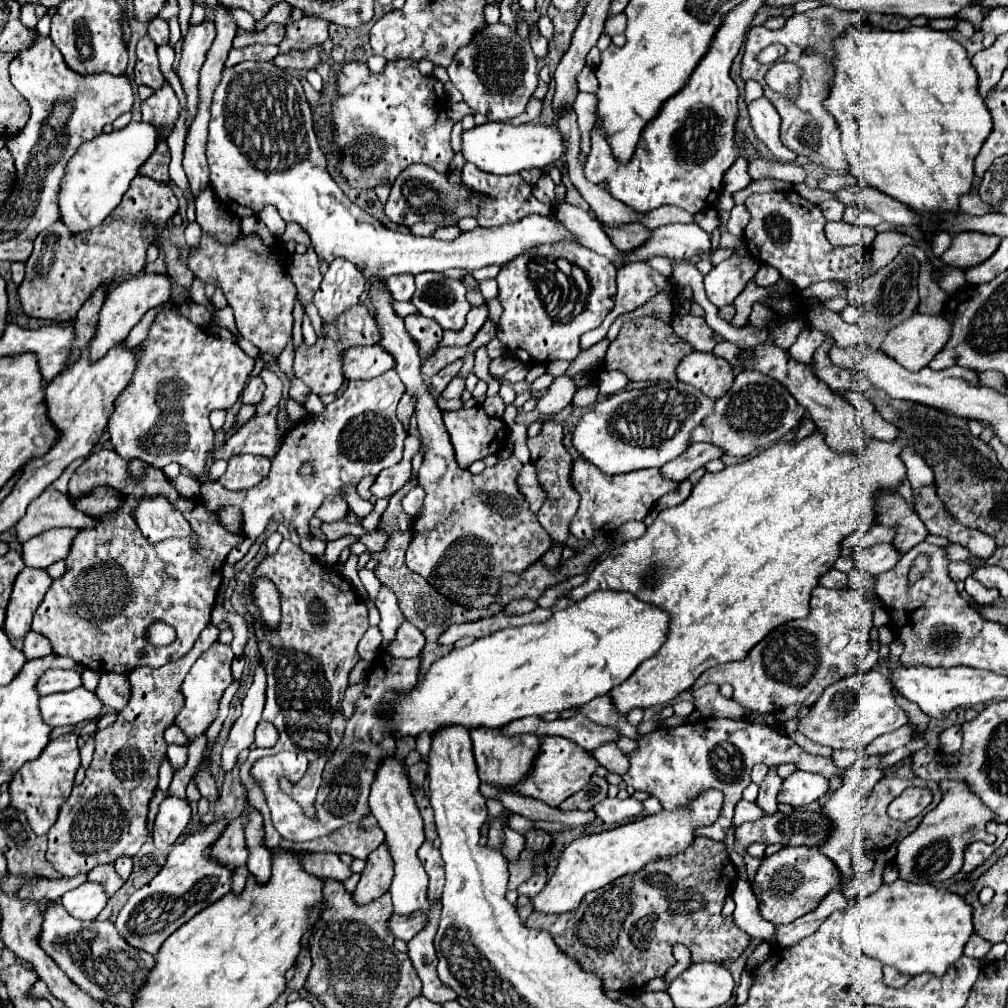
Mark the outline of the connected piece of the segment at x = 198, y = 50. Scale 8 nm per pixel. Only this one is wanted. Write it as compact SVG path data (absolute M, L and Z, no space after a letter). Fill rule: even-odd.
M204 20L200 24L192 24L184 42L182 42L182 60L180 60L180 68L178 68L178 78L180 84L186 92L188 98L188 108L190 108L190 116L188 122L192 122L194 114L196 114L196 104L198 104L198 72L206 60L206 52L212 44L216 36L214 30L214 22L212 20Z

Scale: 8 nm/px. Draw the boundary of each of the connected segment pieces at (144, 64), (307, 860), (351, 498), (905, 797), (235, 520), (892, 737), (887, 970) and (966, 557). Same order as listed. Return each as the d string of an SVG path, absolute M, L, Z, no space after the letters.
M150 36L140 38L136 54L138 54L138 62L134 68L134 80L138 86L145 85L153 90L160 89L166 84L166 78L162 76L160 68L158 68L158 54L156 54L156 44L150 40Z
M306 852L304 856L304 869L316 876L328 876L328 878L338 878L344 882L348 876L352 876L350 866L346 866L338 854L331 852Z
M350 490L350 492L346 492L346 494L348 494L346 502L348 502L348 506L350 506L350 510L352 510L354 514L358 514L358 516L368 516L370 512L374 512L374 504L370 504L368 500L362 500L362 498L356 494L356 490Z
M906 788L896 800L890 802L888 814L896 820L910 820L918 816L932 802L932 794L926 788Z
M224 506L218 510L218 516L230 534L244 536L244 532L242 532L242 510L238 510L238 506Z
M908 724L894 730L894 732L878 736L874 742L870 742L866 746L866 756L870 756L870 754L886 754L886 752L892 752L892 750L896 750L900 746L906 746L912 740L912 736L914 736L914 732L912 732L912 728Z
M884 966L884 982L886 986L892 986L892 988L902 988L910 978L902 976L898 970L894 970L892 966Z
M948 544L946 552L948 552L948 558L954 560L954 562L962 560L962 562L974 562L978 566L980 566L980 562L984 562L982 558L972 558L972 554L964 546L958 546L958 544Z

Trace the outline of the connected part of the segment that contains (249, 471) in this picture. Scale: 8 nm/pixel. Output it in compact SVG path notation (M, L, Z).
M252 454L234 456L228 460L228 470L224 476L220 476L220 482L228 490L240 490L240 488L248 490L258 482L262 482L262 478L266 478L270 468L271 461L262 456L252 456Z

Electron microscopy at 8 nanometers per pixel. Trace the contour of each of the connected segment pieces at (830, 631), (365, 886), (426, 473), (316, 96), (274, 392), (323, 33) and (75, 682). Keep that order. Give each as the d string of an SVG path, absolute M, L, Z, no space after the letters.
M816 586L810 598L810 614L772 630L750 654L740 662L714 666L698 676L690 692L704 684L732 684L732 700L750 712L770 714L790 704L812 706L830 684L848 676L870 650L872 604L866 596L852 588L832 590Z
M382 844L368 856L366 868L362 870L362 878L354 890L354 900L358 904L376 900L390 888L392 876L394 876L394 860L390 858L388 846Z
M386 282L370 284L370 302L374 306L378 330L382 330L380 346L396 360L396 372L400 374L406 392L418 398L416 416L424 444L424 462L418 470L418 480L426 498L420 514L412 522L412 542L408 546L406 566L452 602L466 608L486 608L498 598L502 574L522 574L552 548L552 538L540 526L538 516L526 506L526 498L522 498L522 492L518 490L516 478L522 470L522 462L516 456L498 460L496 466L486 468L480 474L458 468L454 448L450 446L442 422L442 412L420 374L422 358L418 346L414 346L414 338L406 334L404 320L394 312L394 298L386 288Z
M306 78L301 79L302 86L304 88L306 97L308 98L309 103L311 104L312 108L317 108L320 105L320 101L322 98L322 94L316 92L312 86L308 83Z
M264 367L260 376L266 384L266 392L264 392L264 398L262 402L258 402L258 410L256 414L268 414L272 412L272 408L278 406L278 402L282 400L283 384L279 377L268 367Z
M304 16L298 22L292 22L286 26L286 36L280 42L280 54L286 54L290 50L306 50L318 42L324 42L328 38L328 22L324 18L310 18Z
M46 670L38 680L40 696L70 692L80 686L82 686L82 674L78 670Z

